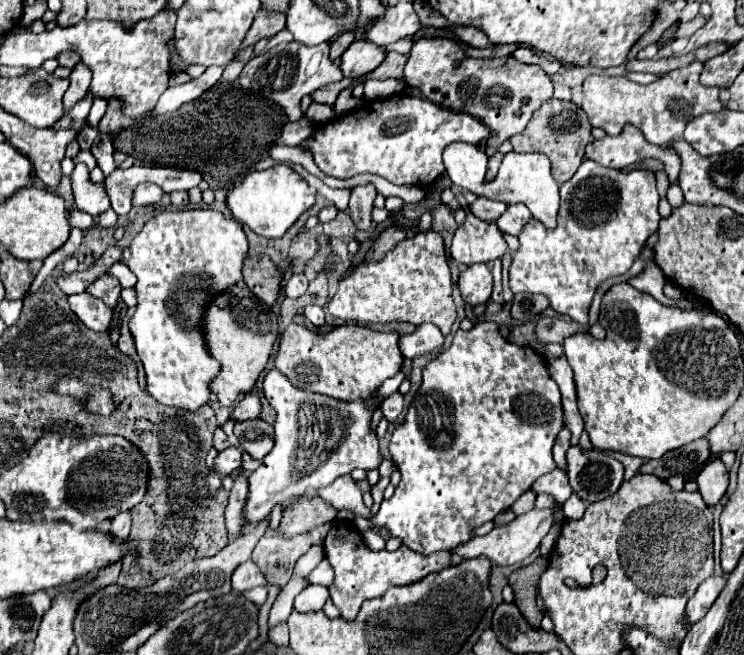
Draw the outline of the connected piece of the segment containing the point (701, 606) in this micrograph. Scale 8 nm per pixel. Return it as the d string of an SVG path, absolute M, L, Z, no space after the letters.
M710 576L710 578L706 578L698 586L696 594L690 598L690 602L686 606L684 624L692 626L694 622L702 620L706 616L706 612L710 610L710 606L714 604L714 600L718 598L718 594L722 592L724 586L726 586L726 578L724 576Z

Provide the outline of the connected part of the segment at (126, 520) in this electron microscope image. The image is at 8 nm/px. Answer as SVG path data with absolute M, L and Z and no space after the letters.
M124 512L124 514L118 514L114 520L112 520L112 538L116 544L122 544L128 534L130 534L130 512Z

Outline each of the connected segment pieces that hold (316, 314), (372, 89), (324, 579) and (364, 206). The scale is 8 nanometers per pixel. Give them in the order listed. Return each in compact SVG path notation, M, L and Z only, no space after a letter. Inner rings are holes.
M306 306L304 308L304 316L314 324L314 326L324 326L326 324L326 314L324 314L324 308L320 306Z
M366 80L364 82L364 98L366 100L377 100L389 98L404 90L404 82L398 80Z
M322 560L322 562L310 572L309 580L311 585L322 586L328 586L328 584L332 582L332 568L328 566L326 560Z
M366 184L366 186L356 186L352 190L352 196L350 196L350 216L354 220L354 224L360 228L360 230L368 230L370 228L370 212L372 212L372 204L374 204L374 198L378 196L374 184Z

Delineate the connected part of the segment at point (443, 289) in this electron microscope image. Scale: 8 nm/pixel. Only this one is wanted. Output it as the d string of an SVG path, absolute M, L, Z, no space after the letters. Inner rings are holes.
M418 232L414 238L398 242L382 260L362 262L356 272L340 280L340 288L328 304L328 312L342 320L356 322L412 322L436 324L442 334L448 334L456 320L452 300L450 268L444 256L444 242L438 232Z

